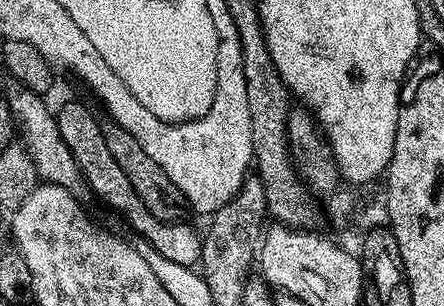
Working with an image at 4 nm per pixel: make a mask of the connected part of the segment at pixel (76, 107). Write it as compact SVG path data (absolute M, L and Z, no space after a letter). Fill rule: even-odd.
M67 101L54 114L57 127L60 129L61 139L65 141L65 146L72 152L73 159L83 174L86 188L92 189L101 200L107 205L112 205L117 212L123 213L123 217L135 228L134 232L138 236L145 238L165 259L173 259L173 263L181 263L192 267L200 264L199 256L203 250L203 238L200 230L195 230L191 225L184 223L168 223L157 219L141 203L137 191L133 191L133 183L125 179L125 171L117 167L117 159L109 155L109 146L105 143L105 135L100 118L95 118L91 114L91 109L87 105L82 105L79 101Z

